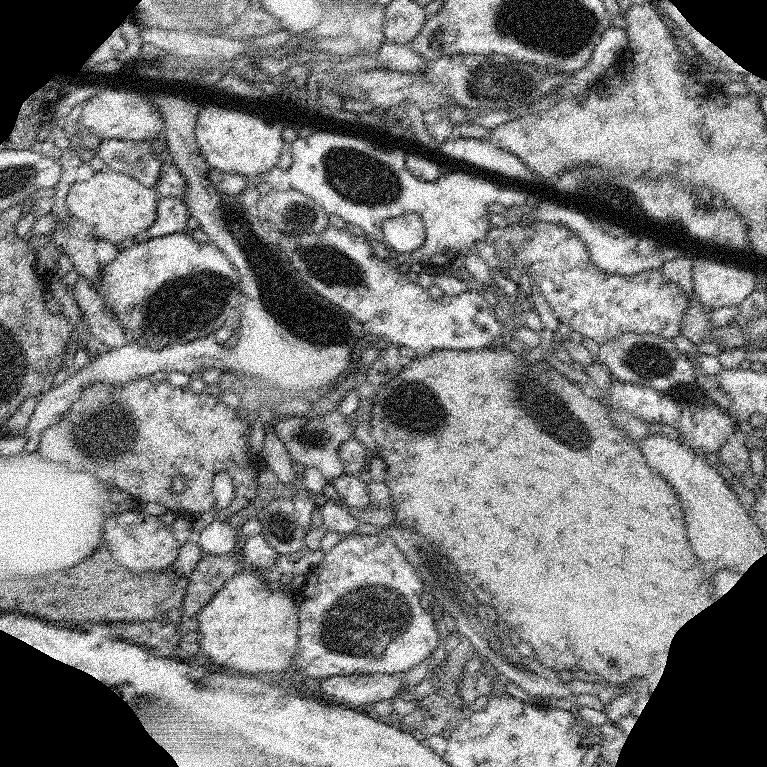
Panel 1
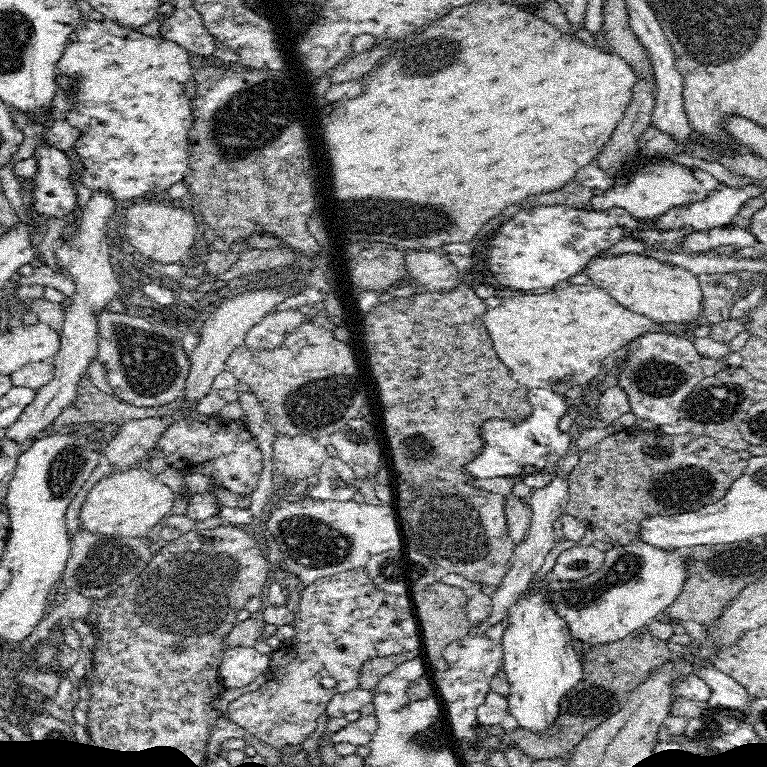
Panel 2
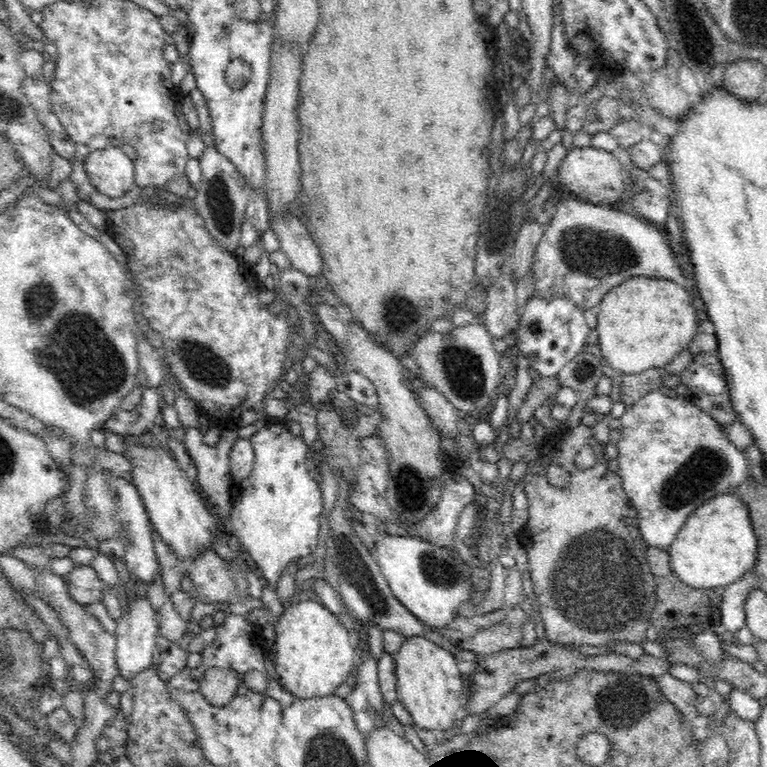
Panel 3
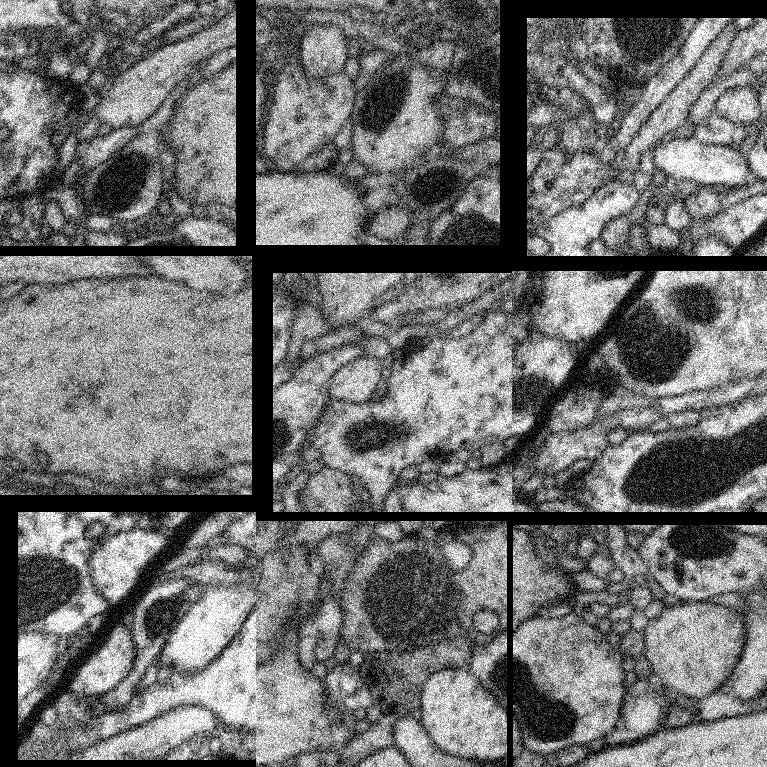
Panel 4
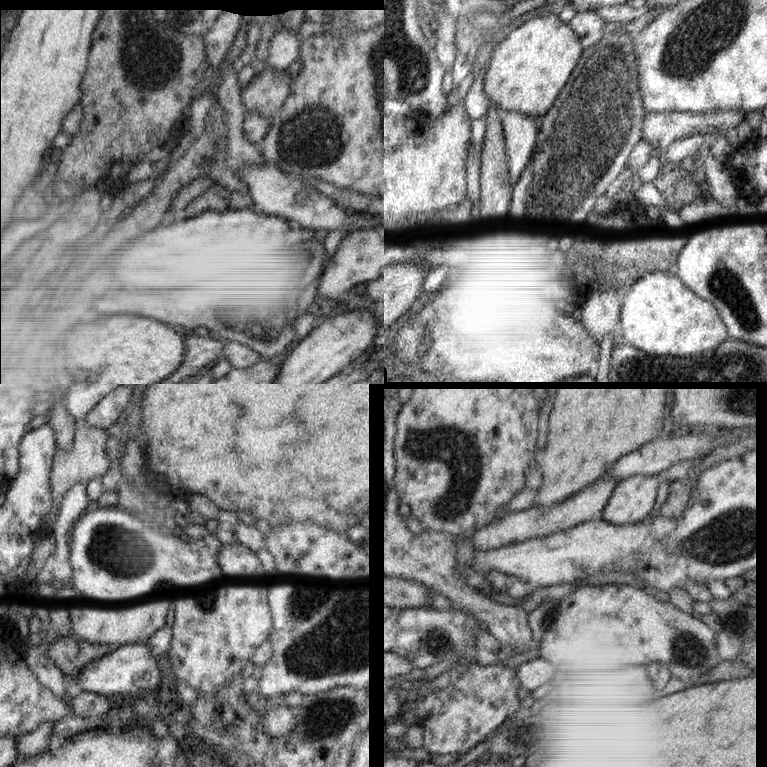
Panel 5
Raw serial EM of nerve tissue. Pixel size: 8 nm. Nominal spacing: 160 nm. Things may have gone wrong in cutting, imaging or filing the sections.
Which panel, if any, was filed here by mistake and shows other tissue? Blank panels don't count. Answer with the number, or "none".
2

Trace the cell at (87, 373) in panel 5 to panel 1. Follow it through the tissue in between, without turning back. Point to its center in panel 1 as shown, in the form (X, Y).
(243, 135)

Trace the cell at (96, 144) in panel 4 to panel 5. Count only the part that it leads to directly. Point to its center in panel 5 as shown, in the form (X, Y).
(106, 412)

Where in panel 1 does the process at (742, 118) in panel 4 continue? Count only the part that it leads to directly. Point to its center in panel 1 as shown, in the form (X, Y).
(404, 20)

